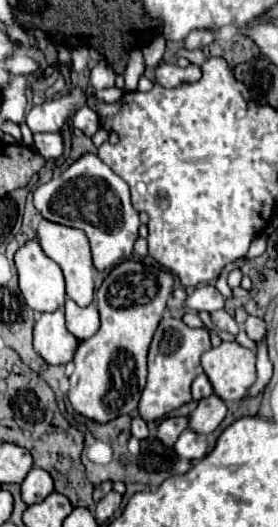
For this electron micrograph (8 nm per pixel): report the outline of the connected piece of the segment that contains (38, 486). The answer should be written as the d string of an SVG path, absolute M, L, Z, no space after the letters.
M33 468L21 484L21 498L27 506L43 502L51 492L53 492L53 480L47 472L41 472L41 468Z

